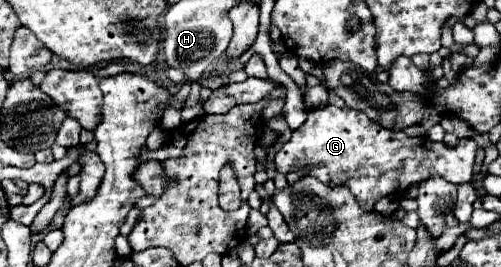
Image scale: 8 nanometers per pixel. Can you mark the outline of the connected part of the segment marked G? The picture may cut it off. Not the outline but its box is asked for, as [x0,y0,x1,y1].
[275,105,477,207]

